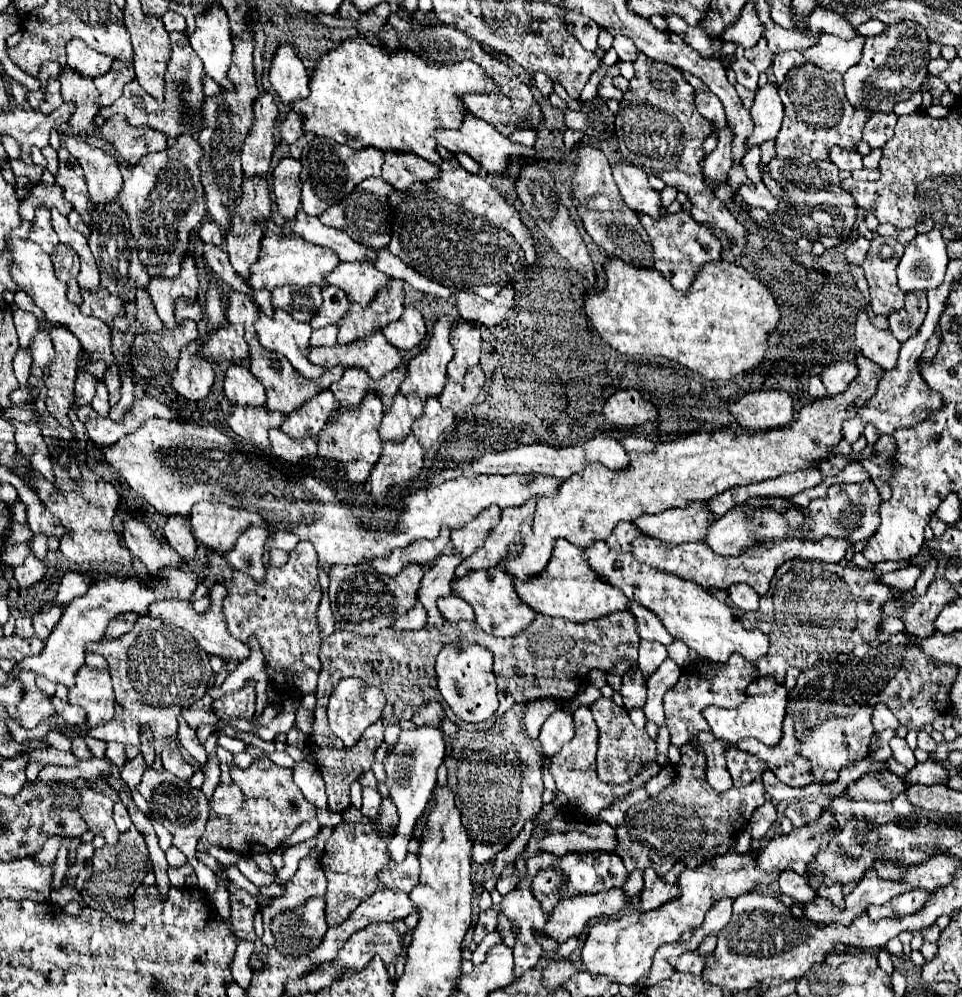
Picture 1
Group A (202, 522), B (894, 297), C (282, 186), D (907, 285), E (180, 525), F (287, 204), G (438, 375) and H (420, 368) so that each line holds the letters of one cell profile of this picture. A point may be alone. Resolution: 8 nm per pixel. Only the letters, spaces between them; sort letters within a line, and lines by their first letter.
A
B
C F
D
E
G H

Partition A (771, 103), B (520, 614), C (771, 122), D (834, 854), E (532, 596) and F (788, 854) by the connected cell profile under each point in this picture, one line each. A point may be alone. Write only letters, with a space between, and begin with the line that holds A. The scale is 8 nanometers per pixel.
A C
B
D
E
F

